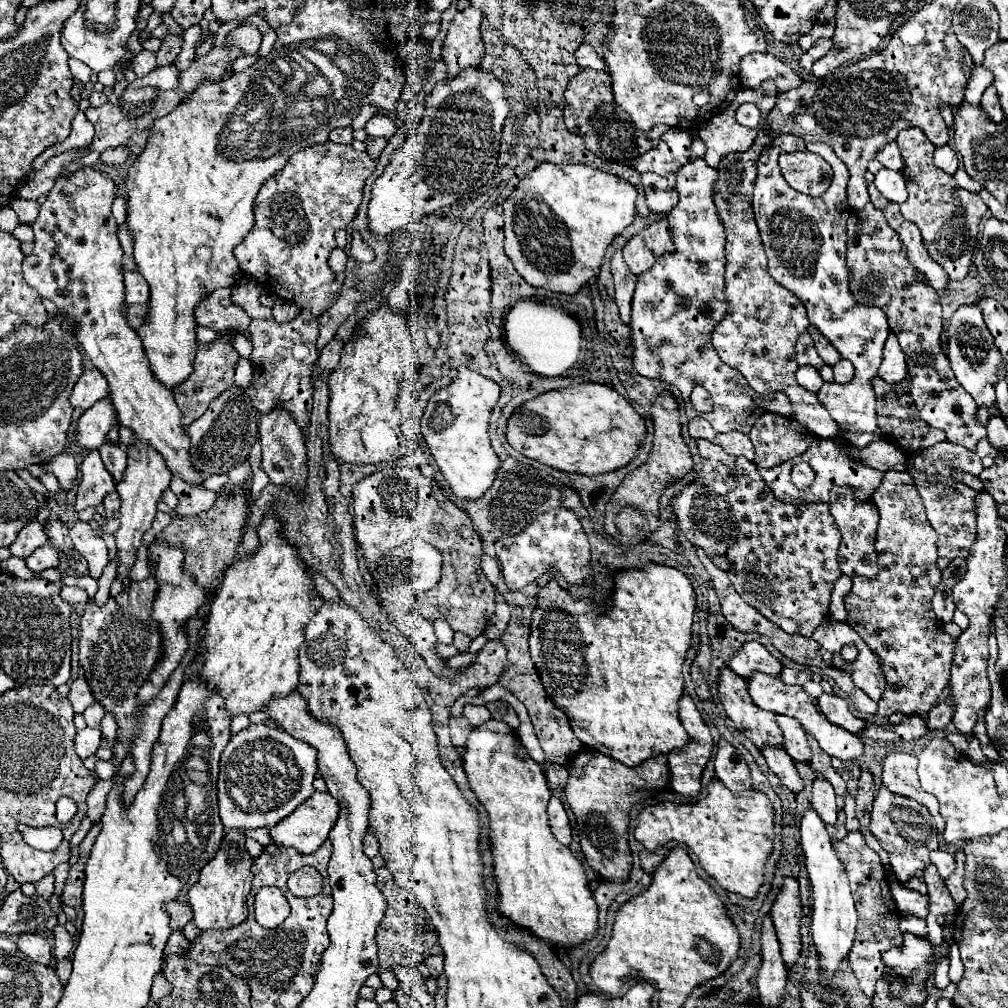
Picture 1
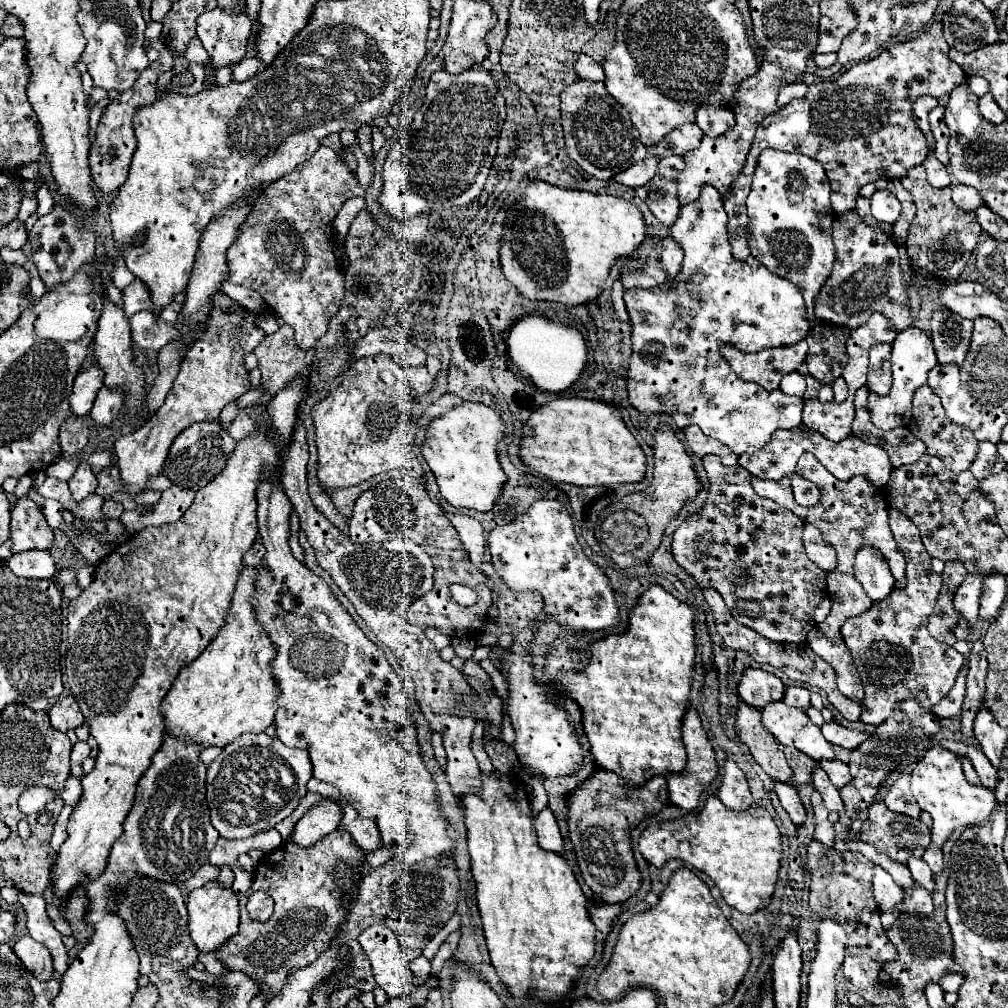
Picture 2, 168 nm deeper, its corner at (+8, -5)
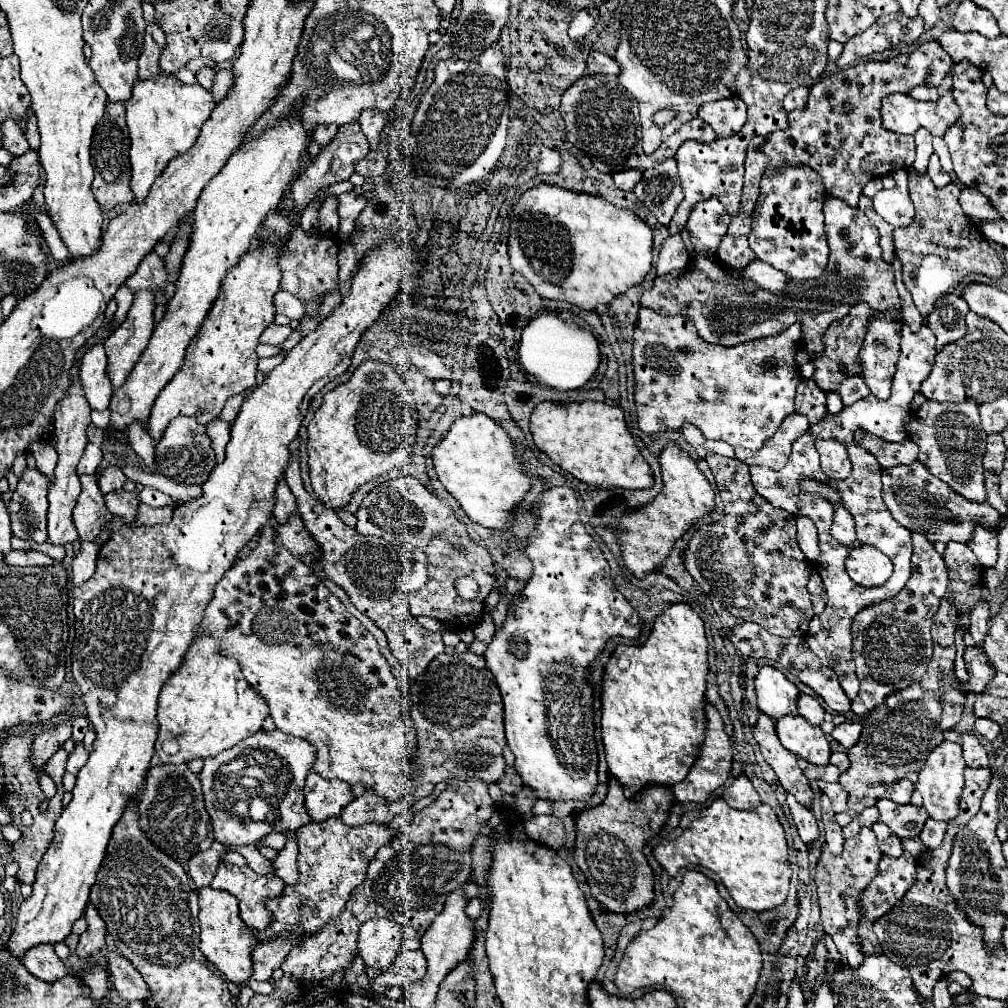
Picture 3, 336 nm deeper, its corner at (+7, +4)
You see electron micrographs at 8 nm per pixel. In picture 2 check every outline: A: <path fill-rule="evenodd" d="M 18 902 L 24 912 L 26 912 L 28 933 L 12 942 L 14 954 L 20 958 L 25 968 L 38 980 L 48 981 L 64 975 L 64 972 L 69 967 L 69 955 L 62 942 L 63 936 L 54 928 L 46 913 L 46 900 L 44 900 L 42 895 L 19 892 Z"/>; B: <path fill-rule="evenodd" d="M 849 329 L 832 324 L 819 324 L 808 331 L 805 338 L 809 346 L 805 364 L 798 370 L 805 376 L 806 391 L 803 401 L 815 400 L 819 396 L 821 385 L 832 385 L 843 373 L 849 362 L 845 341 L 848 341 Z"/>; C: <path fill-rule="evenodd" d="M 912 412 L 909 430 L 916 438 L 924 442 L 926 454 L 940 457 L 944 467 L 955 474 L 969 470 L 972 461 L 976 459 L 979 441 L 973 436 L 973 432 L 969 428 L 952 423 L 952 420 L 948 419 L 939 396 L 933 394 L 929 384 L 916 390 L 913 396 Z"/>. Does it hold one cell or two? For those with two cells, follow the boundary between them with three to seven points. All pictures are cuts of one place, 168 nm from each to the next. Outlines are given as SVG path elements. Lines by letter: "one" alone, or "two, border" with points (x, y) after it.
A: two, border (27, 935), (29, 934), (39, 941), (49, 951), (56, 976)
B: two, border (805, 362), (807, 371), (821, 384)
C: one

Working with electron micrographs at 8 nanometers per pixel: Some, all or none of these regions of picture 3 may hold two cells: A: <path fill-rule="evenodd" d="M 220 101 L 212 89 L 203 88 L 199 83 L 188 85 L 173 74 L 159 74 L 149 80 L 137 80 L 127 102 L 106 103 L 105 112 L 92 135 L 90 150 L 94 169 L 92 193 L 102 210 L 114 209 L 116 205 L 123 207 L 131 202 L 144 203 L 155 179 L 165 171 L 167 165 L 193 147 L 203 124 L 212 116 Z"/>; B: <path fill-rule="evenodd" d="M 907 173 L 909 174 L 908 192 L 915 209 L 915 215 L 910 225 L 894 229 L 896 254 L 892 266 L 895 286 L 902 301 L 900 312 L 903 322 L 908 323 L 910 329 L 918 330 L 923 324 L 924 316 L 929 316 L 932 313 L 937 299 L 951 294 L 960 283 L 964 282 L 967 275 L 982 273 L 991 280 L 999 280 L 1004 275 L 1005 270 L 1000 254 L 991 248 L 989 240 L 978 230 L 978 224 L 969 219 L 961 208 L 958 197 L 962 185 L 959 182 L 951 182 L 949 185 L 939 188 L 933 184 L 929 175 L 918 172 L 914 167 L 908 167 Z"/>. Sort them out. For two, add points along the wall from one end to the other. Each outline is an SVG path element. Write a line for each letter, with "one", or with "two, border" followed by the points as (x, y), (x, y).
A: two, border (125, 102), (125, 123), (129, 138), (129, 189), (132, 192), (133, 201)
B: two, border (896, 253), (902, 266), (901, 277), (904, 286), (910, 294), (916, 309), (923, 316)

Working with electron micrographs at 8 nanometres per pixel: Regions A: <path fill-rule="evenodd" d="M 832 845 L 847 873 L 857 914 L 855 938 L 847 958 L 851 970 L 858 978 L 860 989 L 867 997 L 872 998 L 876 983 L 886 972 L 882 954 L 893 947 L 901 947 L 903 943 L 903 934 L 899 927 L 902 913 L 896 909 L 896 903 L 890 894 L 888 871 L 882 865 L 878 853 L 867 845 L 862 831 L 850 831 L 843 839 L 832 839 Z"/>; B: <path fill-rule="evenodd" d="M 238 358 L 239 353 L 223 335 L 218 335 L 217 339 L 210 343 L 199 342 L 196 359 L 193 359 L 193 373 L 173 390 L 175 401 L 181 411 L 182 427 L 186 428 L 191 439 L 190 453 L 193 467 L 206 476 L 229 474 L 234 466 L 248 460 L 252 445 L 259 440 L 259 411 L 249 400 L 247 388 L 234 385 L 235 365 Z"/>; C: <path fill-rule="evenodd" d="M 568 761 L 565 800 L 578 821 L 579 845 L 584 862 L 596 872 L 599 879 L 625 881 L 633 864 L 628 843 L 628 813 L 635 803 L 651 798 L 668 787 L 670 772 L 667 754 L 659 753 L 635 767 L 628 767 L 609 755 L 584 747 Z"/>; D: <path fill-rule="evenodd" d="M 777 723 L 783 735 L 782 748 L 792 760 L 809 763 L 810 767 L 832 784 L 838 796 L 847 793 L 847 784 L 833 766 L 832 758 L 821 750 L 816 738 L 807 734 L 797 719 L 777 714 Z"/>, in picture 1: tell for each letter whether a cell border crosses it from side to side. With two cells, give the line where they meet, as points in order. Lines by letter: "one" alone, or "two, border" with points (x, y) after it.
A: one
B: two, border (233, 385), (218, 394), (203, 413), (187, 428)
C: one
D: two, border (807, 734), (807, 742), (811, 751), (809, 762)

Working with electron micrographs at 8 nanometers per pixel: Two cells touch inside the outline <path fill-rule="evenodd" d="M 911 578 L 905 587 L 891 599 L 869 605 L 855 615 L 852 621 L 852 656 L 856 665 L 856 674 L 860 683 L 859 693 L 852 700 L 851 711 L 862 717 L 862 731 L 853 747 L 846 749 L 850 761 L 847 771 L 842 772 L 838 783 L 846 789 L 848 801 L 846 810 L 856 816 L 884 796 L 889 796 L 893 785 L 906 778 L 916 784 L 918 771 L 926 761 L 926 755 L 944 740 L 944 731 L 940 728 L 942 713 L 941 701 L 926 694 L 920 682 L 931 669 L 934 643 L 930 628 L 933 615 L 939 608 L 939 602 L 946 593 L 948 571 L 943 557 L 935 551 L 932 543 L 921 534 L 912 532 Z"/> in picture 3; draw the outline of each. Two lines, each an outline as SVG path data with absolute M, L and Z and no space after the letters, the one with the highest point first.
M912 532L911 578L891 599L869 605L852 621L852 656L860 683L851 711L864 719L897 691L920 683L931 669L934 643L930 628L933 615L946 593L948 571L943 557L921 534Z
M916 683L889 695L885 703L862 720L859 740L846 749L849 768L841 773L838 780L847 791L846 810L852 816L876 806L879 798L889 796L893 785L900 779L906 778L916 784L926 755L944 740L944 731L939 725L941 713L941 701L926 694L920 683Z

